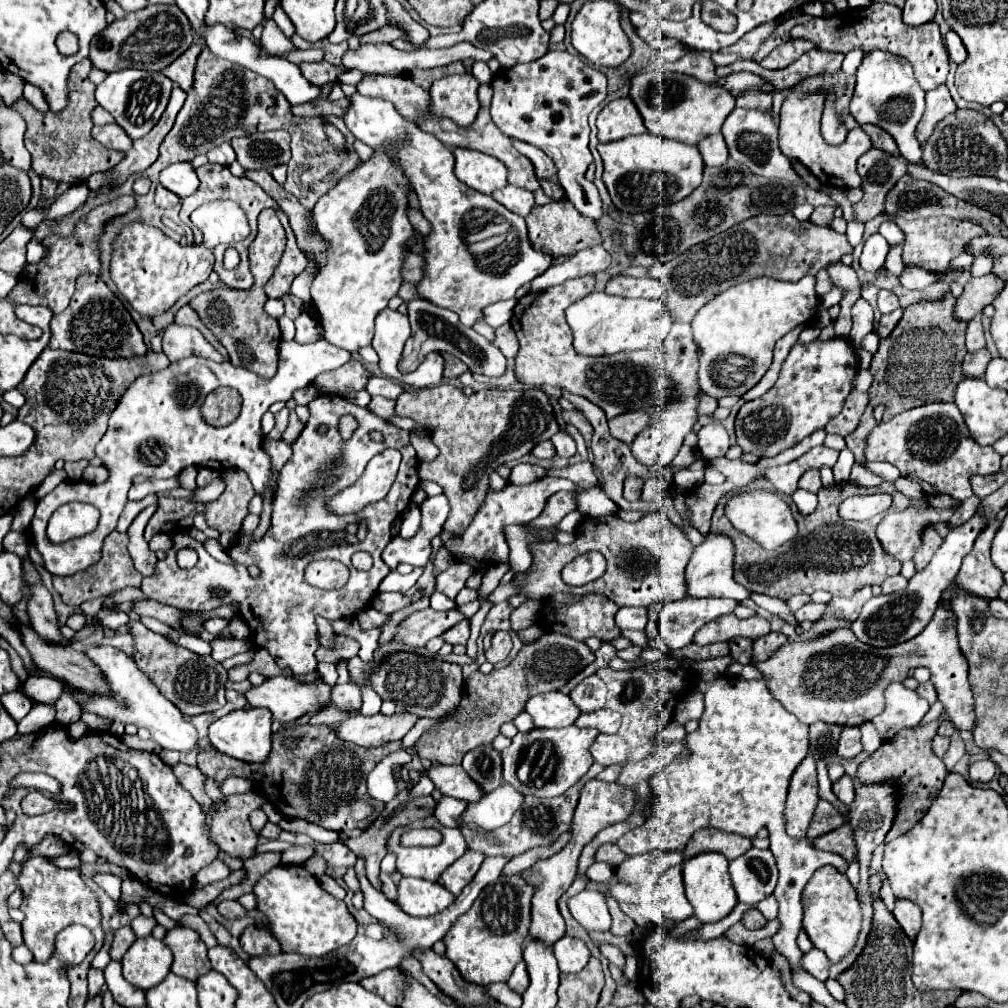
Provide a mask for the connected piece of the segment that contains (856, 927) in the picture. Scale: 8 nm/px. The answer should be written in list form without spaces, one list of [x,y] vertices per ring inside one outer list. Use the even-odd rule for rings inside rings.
[[[831,866],[819,868],[811,876],[809,884],[805,886],[801,904],[805,910],[803,928],[809,936],[809,940],[813,942],[813,946],[819,948],[821,952],[825,952],[825,956],[829,958],[831,964],[841,962],[853,950],[857,936],[861,932],[861,922],[863,922],[859,902],[855,898],[855,892],[853,892],[847,876],[841,872],[835,872],[835,868],[831,868]]]

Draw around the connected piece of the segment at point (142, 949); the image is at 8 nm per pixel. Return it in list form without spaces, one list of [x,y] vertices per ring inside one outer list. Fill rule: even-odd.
[[[147,936],[135,940],[135,944],[123,956],[123,976],[127,982],[141,990],[157,986],[171,970],[173,954],[165,942]]]

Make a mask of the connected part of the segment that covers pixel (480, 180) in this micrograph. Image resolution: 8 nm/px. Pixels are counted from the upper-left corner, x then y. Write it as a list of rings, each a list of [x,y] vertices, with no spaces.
[[[453,148],[453,154],[455,176],[469,188],[491,194],[507,184],[507,168],[497,158],[467,148]]]

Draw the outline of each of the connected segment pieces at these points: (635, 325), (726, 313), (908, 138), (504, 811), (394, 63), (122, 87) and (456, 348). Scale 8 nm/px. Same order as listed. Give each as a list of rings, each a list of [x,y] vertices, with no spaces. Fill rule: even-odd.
[[[605,292],[599,294],[589,294],[581,300],[577,300],[573,306],[567,308],[567,324],[571,326],[571,332],[575,336],[573,348],[581,356],[609,356],[617,352],[627,352],[627,350],[641,350],[651,344],[661,344],[669,330],[671,330],[671,314],[665,306],[663,300],[631,300],[631,298],[621,298],[621,296],[607,296]]]
[[[803,276],[799,282],[753,278],[715,296],[691,324],[699,348],[699,388],[713,398],[745,394],[769,370],[775,342],[793,328],[811,322],[817,304],[815,276]]]
[[[873,50],[863,56],[857,68],[857,84],[851,100],[851,116],[857,124],[875,124],[887,130],[899,146],[899,152],[913,164],[921,160],[921,146],[915,142],[915,128],[925,110],[925,90],[917,84],[913,66],[885,50]]]
[[[501,784],[495,792],[483,796],[483,800],[469,804],[467,810],[457,818],[457,822],[471,820],[473,824],[479,824],[485,830],[495,830],[499,826],[505,826],[513,814],[523,804],[523,794],[515,792],[511,784]]]
[[[459,42],[455,46],[449,48],[441,48],[441,50],[413,50],[413,52],[401,52],[397,48],[393,48],[391,44],[367,44],[367,46],[359,46],[359,50],[347,50],[347,54],[343,56],[343,66],[345,68],[357,68],[365,74],[407,74],[411,70],[429,70],[429,68],[439,68],[439,66],[447,66],[451,62],[457,60],[483,60],[487,62],[491,58],[491,54],[475,48],[473,44],[467,42]]]
[[[119,70],[111,72],[95,90],[95,98],[99,106],[103,106],[109,114],[113,114],[115,122],[135,140],[151,132],[151,128],[159,122],[169,96],[171,96],[171,80],[161,72],[147,72],[147,70]]]
[[[411,300],[407,304],[409,304],[411,328],[413,328],[413,334],[407,340],[407,344],[419,344],[419,350],[423,350],[423,354],[449,352],[449,354],[457,356],[459,360],[463,360],[473,374],[483,374],[489,378],[497,378],[497,376],[505,374],[507,358],[503,356],[503,352],[491,340],[477,334],[473,328],[463,326],[455,312],[435,306],[427,300]]]

